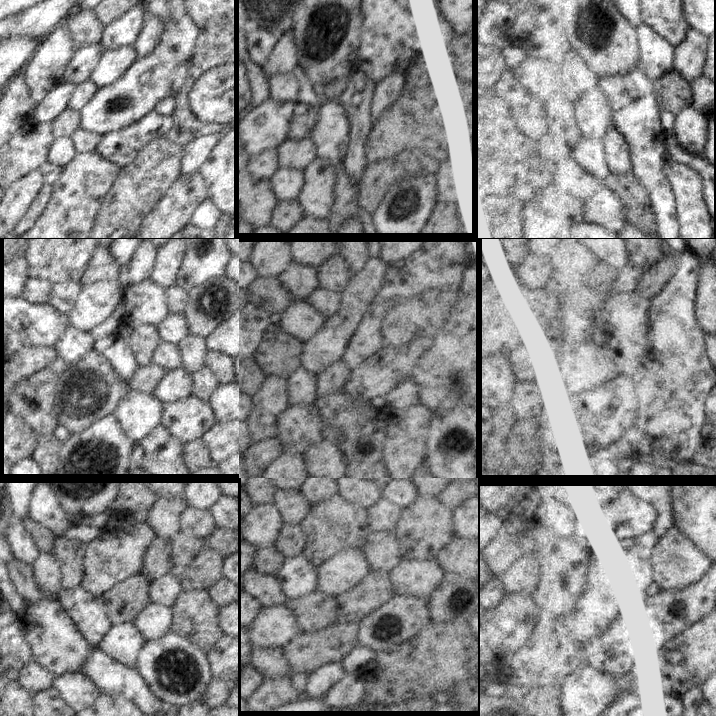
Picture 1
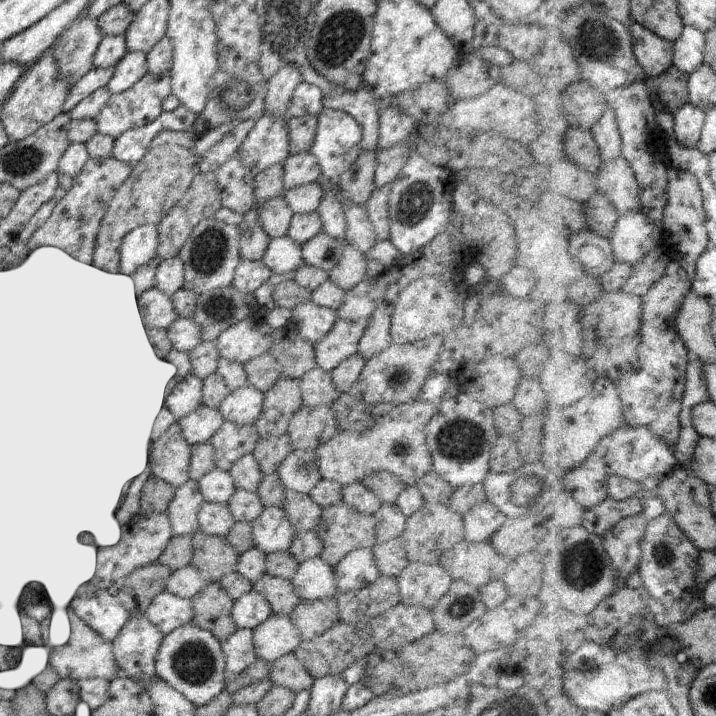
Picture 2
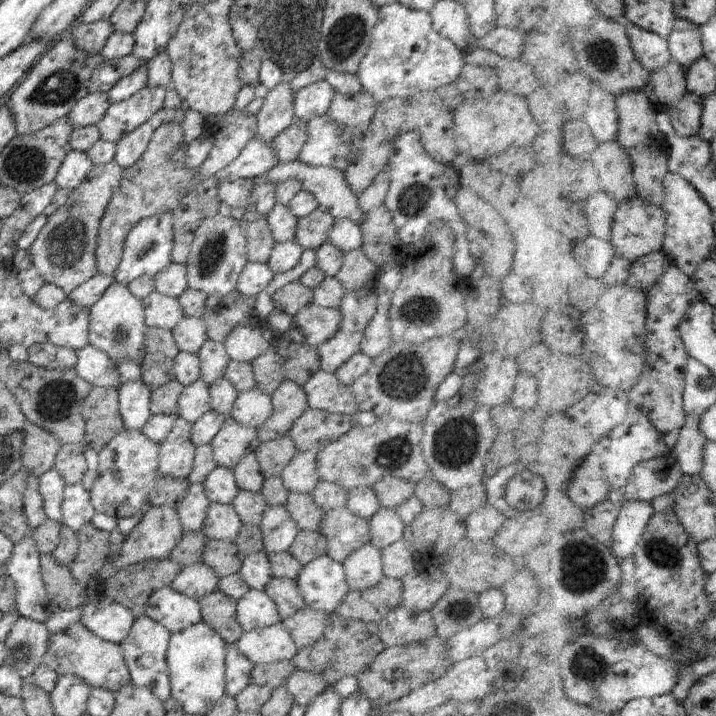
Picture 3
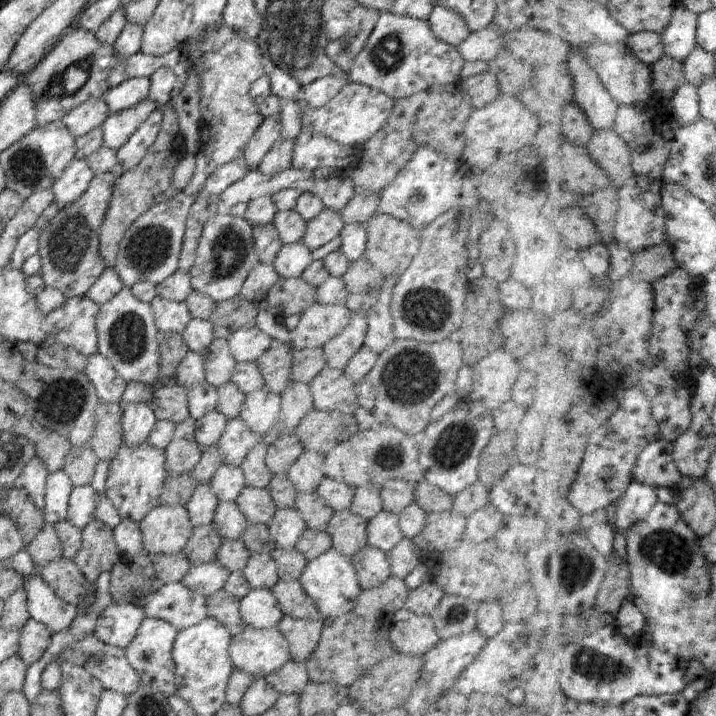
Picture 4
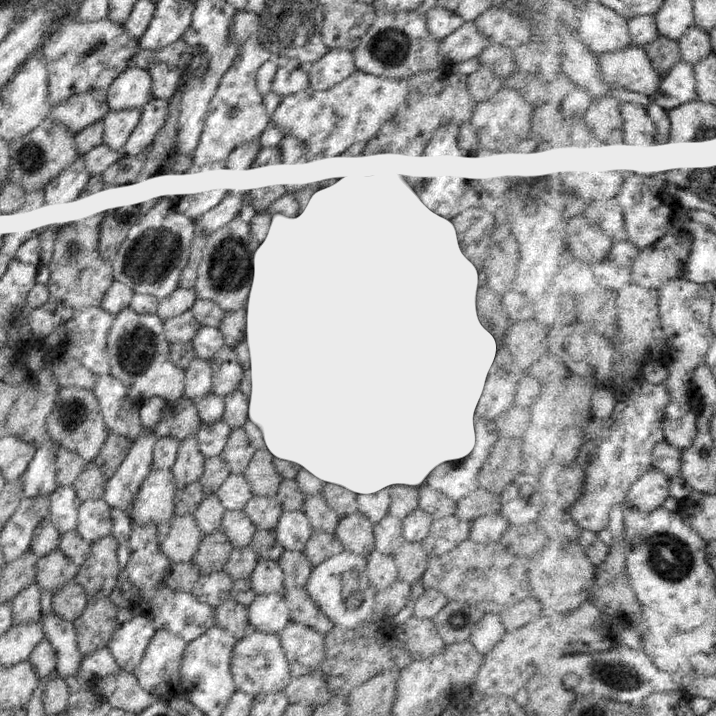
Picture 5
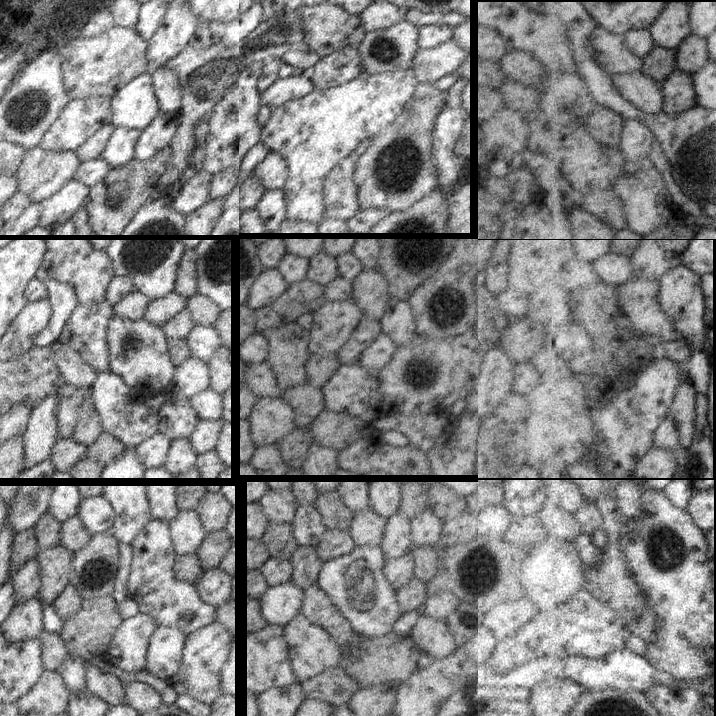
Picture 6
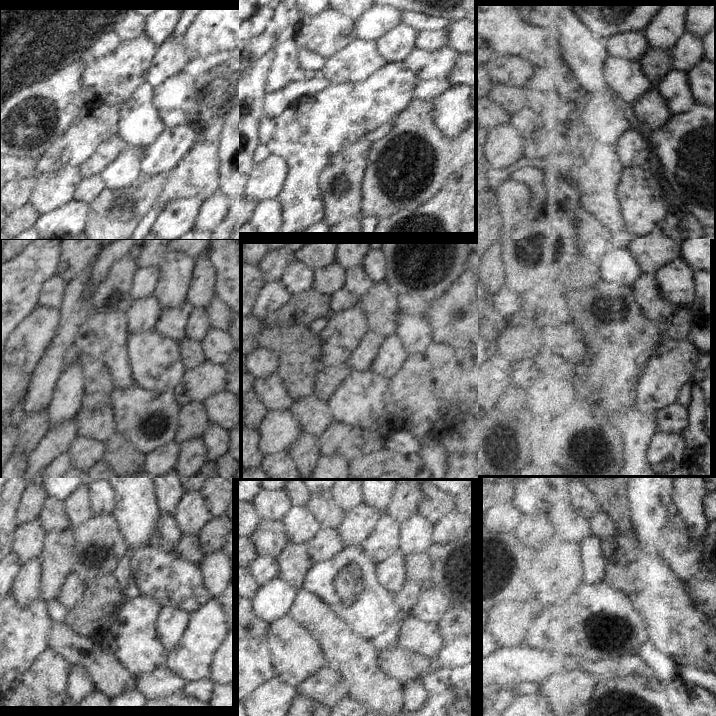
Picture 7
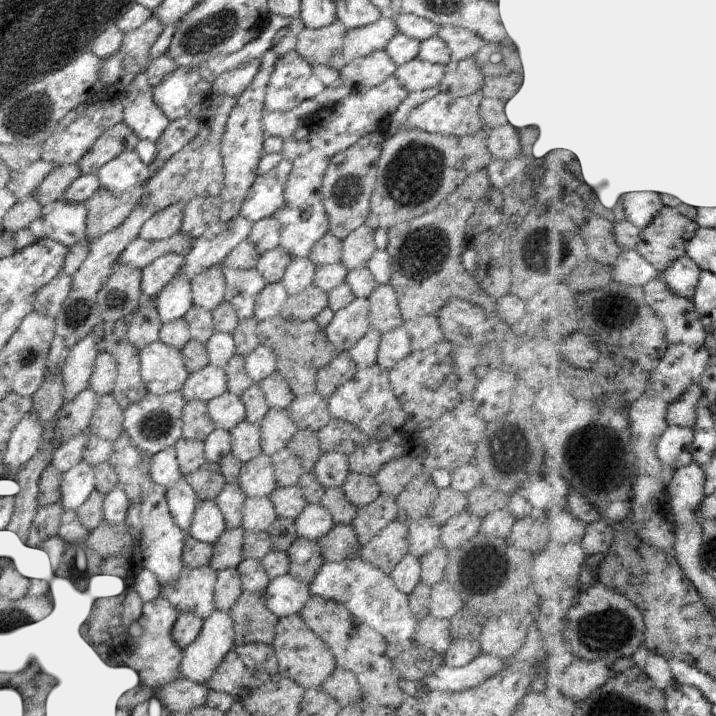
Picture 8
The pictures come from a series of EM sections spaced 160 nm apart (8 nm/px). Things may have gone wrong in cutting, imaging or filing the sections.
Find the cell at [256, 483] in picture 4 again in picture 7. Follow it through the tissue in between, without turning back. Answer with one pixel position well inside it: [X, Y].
[281, 469]

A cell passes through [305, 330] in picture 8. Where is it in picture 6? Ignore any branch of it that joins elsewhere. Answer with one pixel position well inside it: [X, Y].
[289, 351]

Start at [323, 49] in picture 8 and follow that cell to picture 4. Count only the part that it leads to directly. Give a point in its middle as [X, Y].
[347, 24]

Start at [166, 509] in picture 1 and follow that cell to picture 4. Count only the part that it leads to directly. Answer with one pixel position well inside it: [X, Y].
[202, 507]

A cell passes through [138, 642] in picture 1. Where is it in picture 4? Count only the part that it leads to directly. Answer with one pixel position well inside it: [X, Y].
[150, 655]

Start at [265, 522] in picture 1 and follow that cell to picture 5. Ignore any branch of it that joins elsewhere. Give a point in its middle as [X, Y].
[293, 531]

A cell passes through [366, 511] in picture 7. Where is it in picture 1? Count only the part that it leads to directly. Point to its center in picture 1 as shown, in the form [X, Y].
[331, 526]

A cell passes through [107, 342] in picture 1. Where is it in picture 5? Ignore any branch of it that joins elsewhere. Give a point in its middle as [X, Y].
[120, 489]

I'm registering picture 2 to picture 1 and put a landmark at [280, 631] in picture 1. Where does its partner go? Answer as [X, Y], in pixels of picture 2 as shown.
[290, 633]

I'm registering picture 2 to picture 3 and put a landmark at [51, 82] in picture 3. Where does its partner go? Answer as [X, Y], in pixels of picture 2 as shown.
[51, 82]

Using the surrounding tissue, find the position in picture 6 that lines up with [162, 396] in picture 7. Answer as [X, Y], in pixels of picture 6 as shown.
[152, 397]

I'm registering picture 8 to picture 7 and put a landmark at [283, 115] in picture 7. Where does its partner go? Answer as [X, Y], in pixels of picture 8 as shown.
[287, 122]

